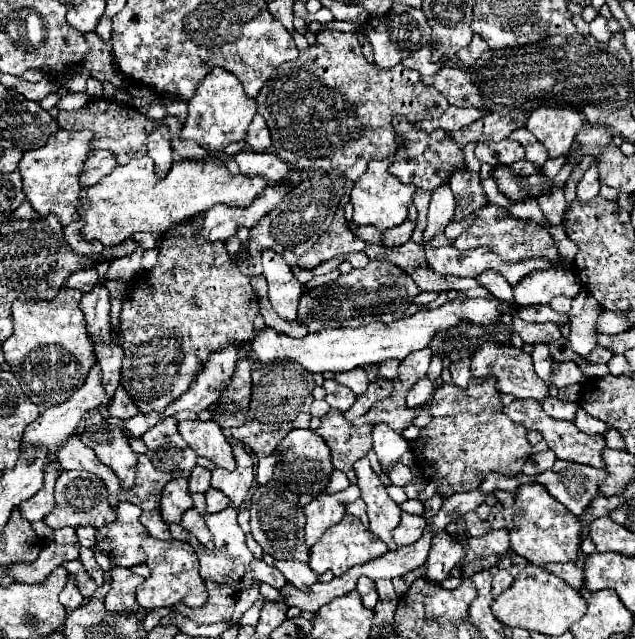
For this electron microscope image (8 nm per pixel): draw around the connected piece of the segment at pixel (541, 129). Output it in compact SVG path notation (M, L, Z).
M537 108L527 120L527 130L547 148L549 158L565 156L583 126L579 112L569 108Z

